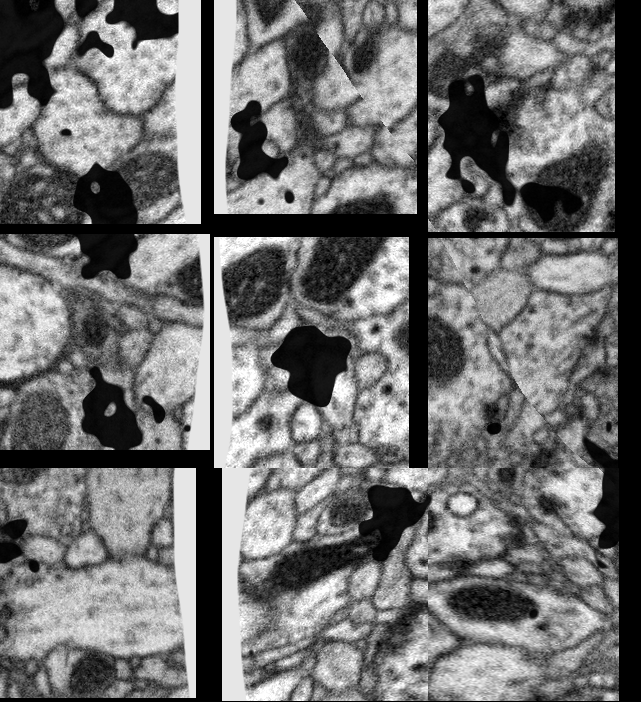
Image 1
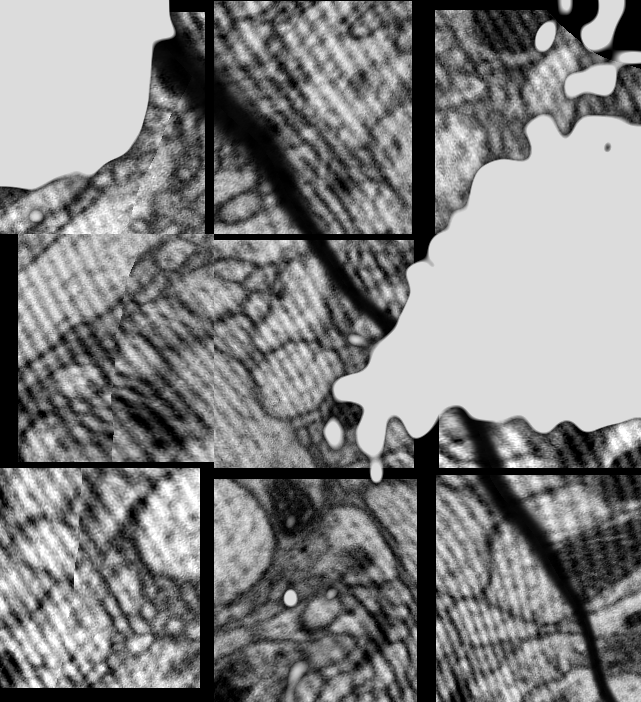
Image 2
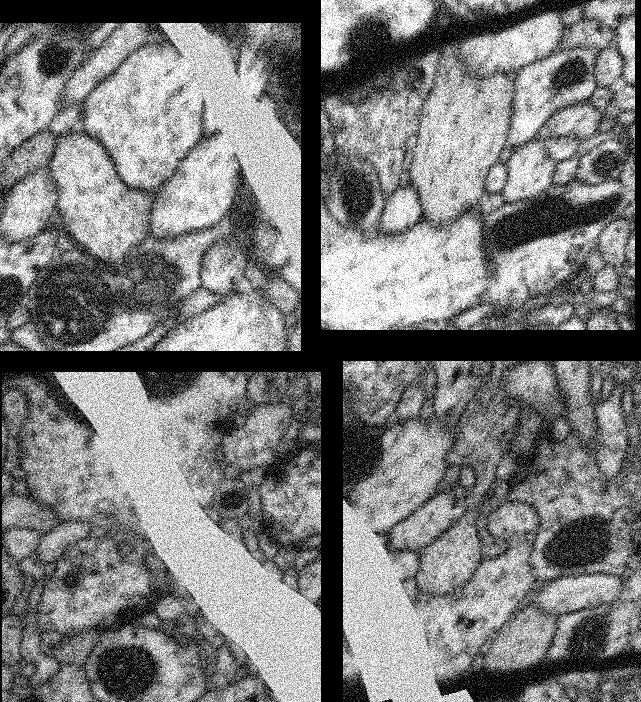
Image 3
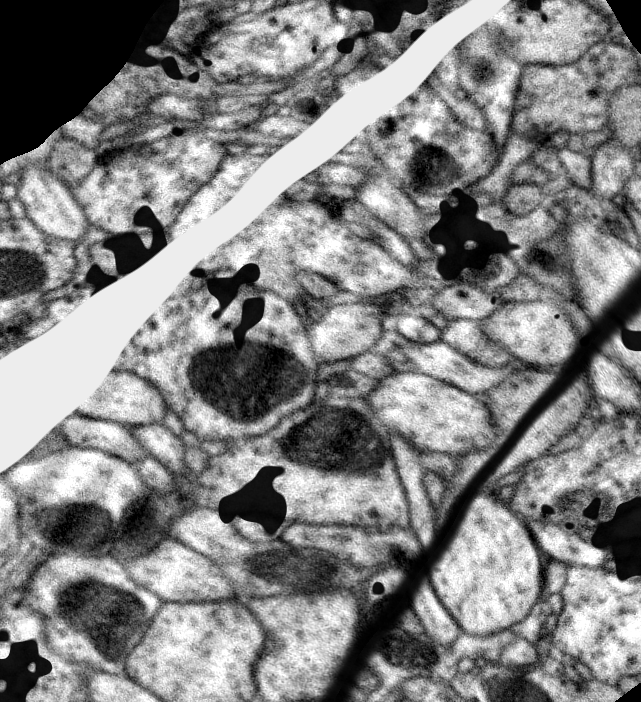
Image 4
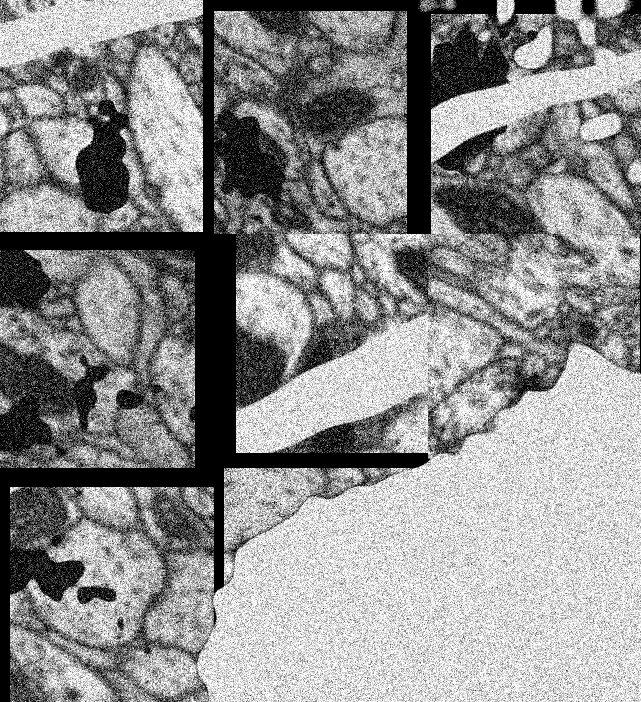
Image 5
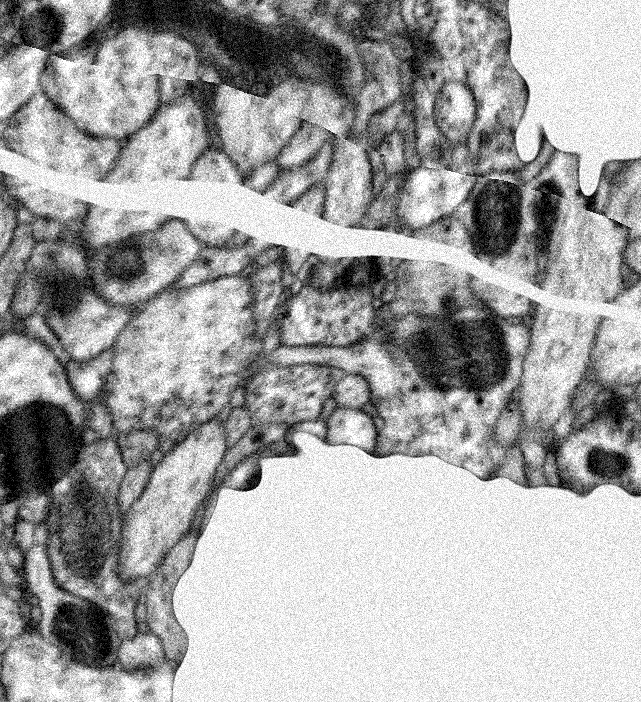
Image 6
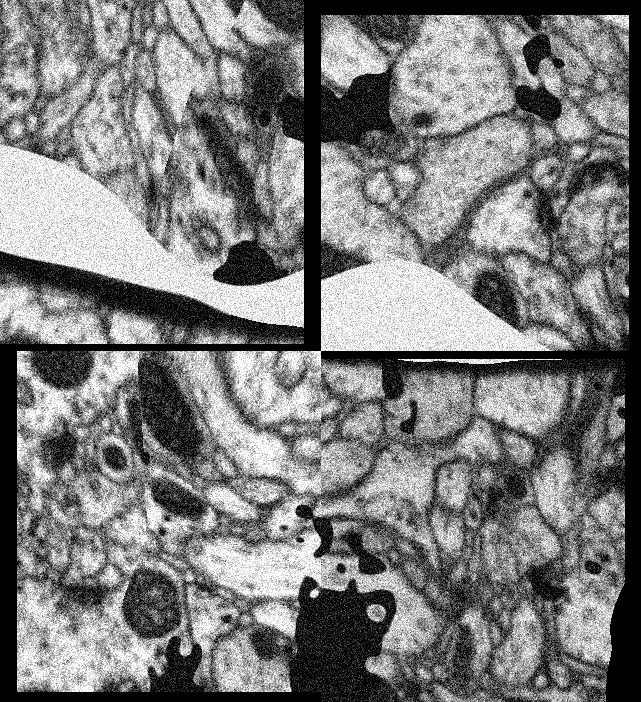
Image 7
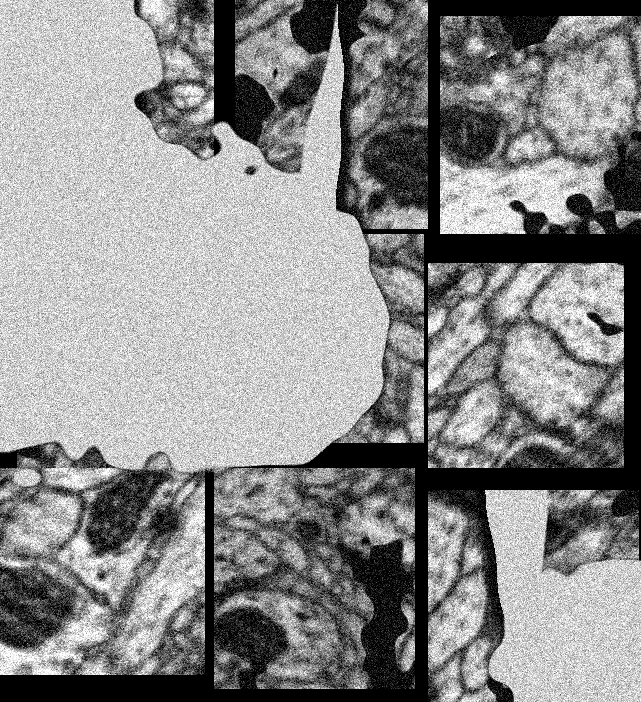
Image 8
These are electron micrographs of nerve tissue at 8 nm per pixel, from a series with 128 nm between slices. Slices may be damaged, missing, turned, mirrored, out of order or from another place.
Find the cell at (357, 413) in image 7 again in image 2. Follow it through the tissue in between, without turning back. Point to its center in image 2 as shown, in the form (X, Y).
(231, 339)

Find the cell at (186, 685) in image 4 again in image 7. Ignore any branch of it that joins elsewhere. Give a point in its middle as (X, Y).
(451, 80)

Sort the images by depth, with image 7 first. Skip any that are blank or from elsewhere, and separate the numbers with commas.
7, 2, 5, 4, 1, 3, 8, 6

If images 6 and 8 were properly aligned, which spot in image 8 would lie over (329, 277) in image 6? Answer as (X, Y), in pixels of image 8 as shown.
(379, 31)

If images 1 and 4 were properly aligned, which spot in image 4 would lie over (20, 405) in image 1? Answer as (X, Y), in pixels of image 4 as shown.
(554, 527)

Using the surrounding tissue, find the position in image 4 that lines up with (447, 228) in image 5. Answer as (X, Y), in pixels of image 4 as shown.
(293, 480)

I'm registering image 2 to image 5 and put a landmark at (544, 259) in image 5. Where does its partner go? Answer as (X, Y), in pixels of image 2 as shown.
(322, 41)

